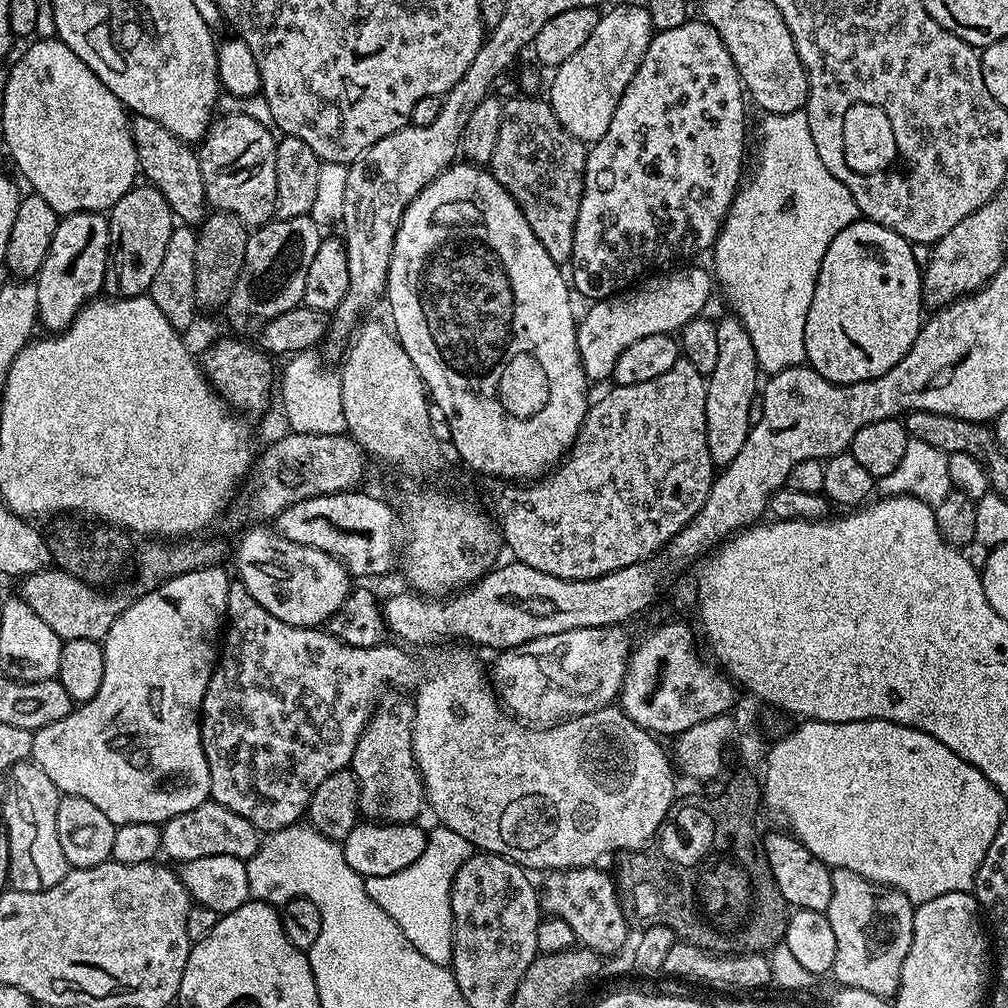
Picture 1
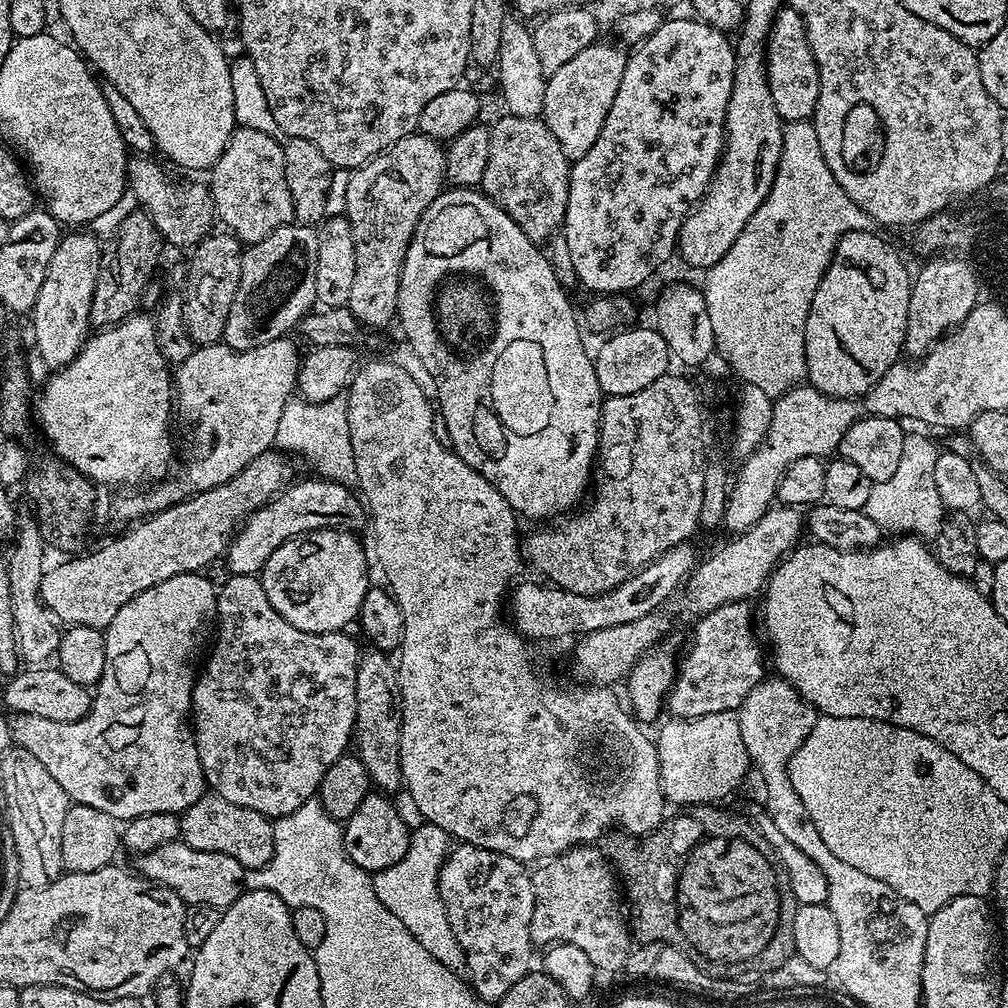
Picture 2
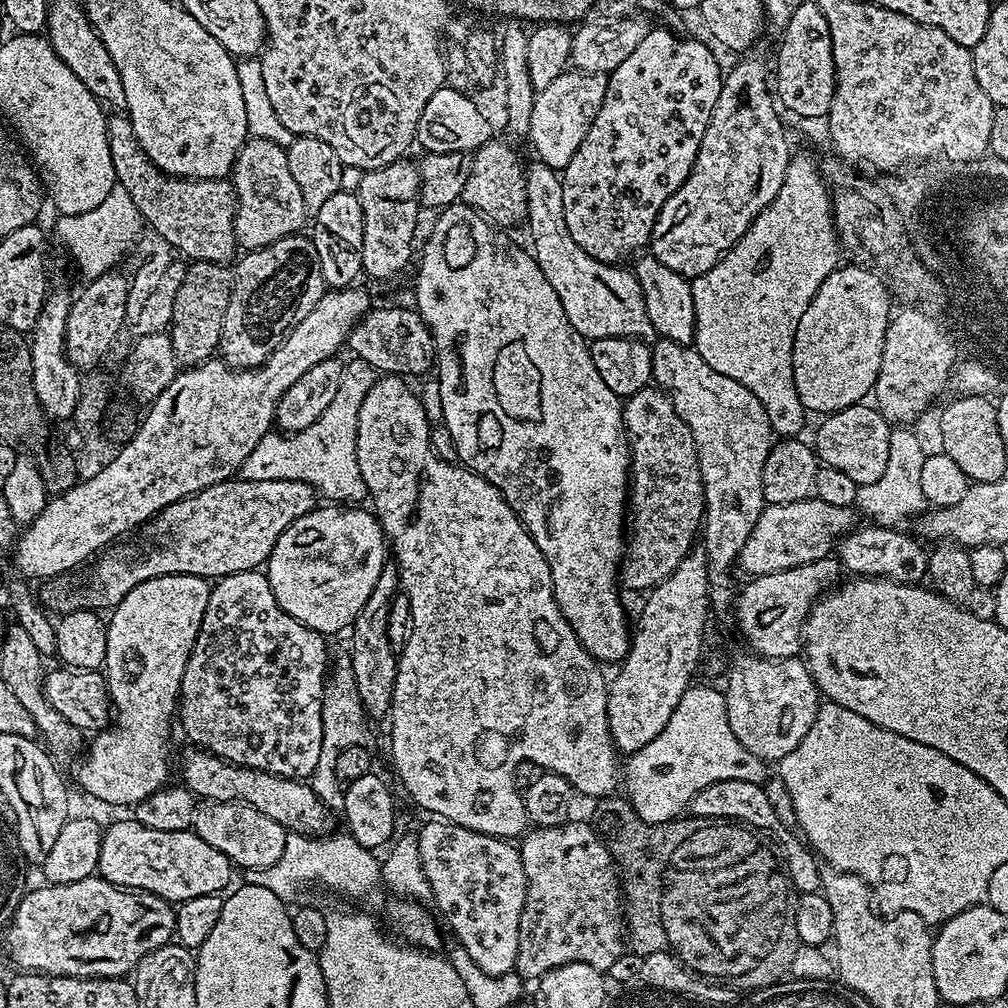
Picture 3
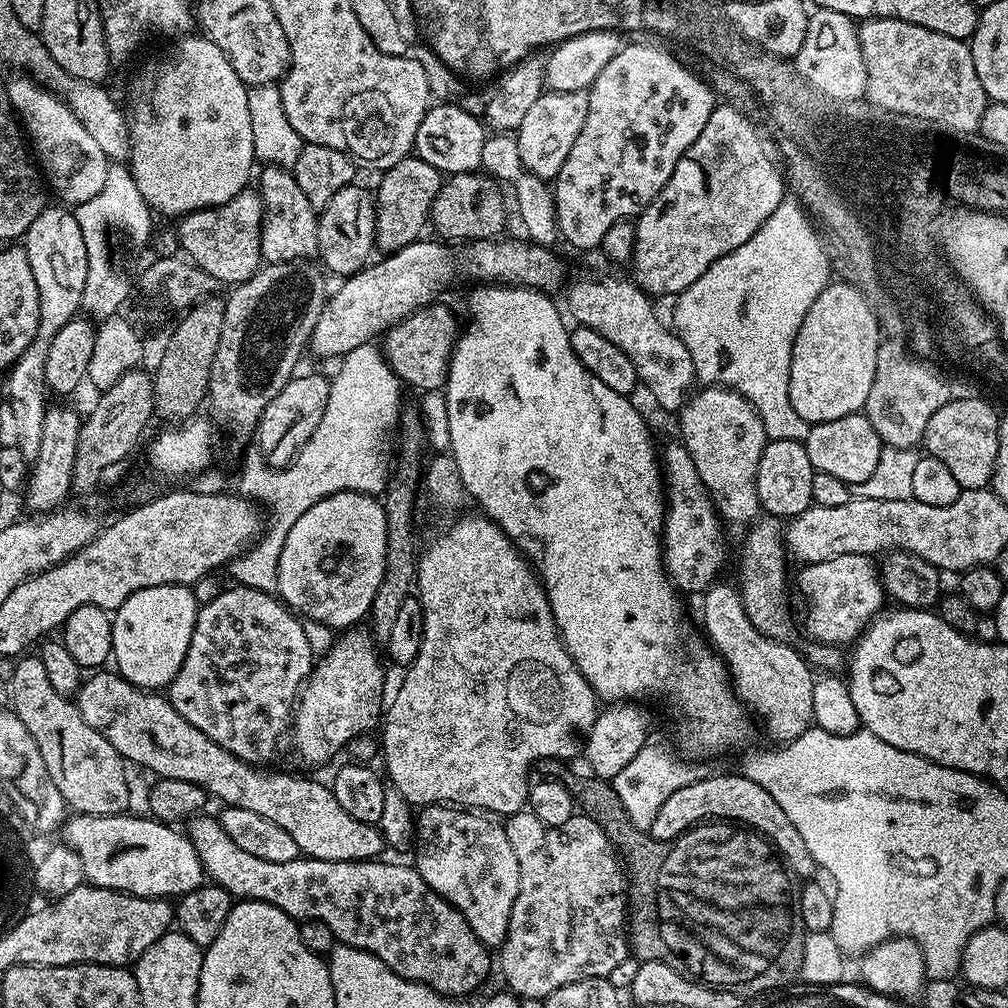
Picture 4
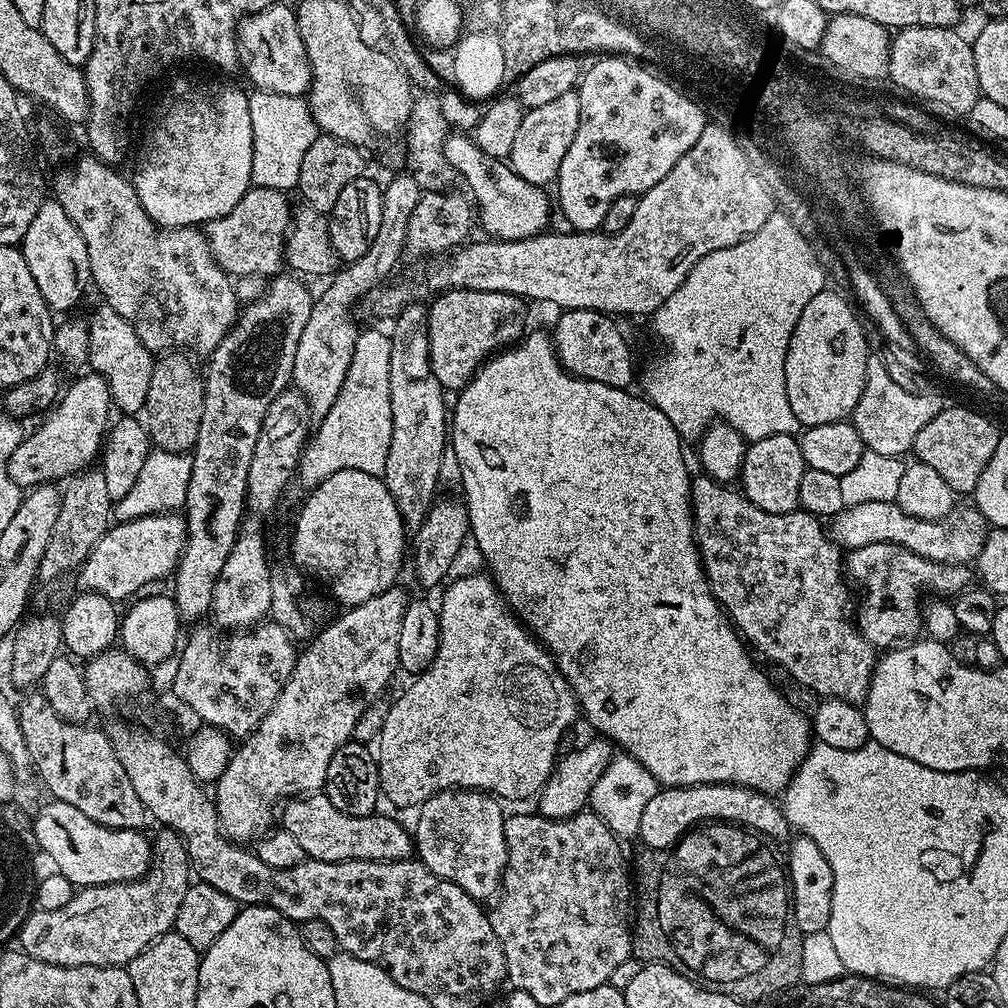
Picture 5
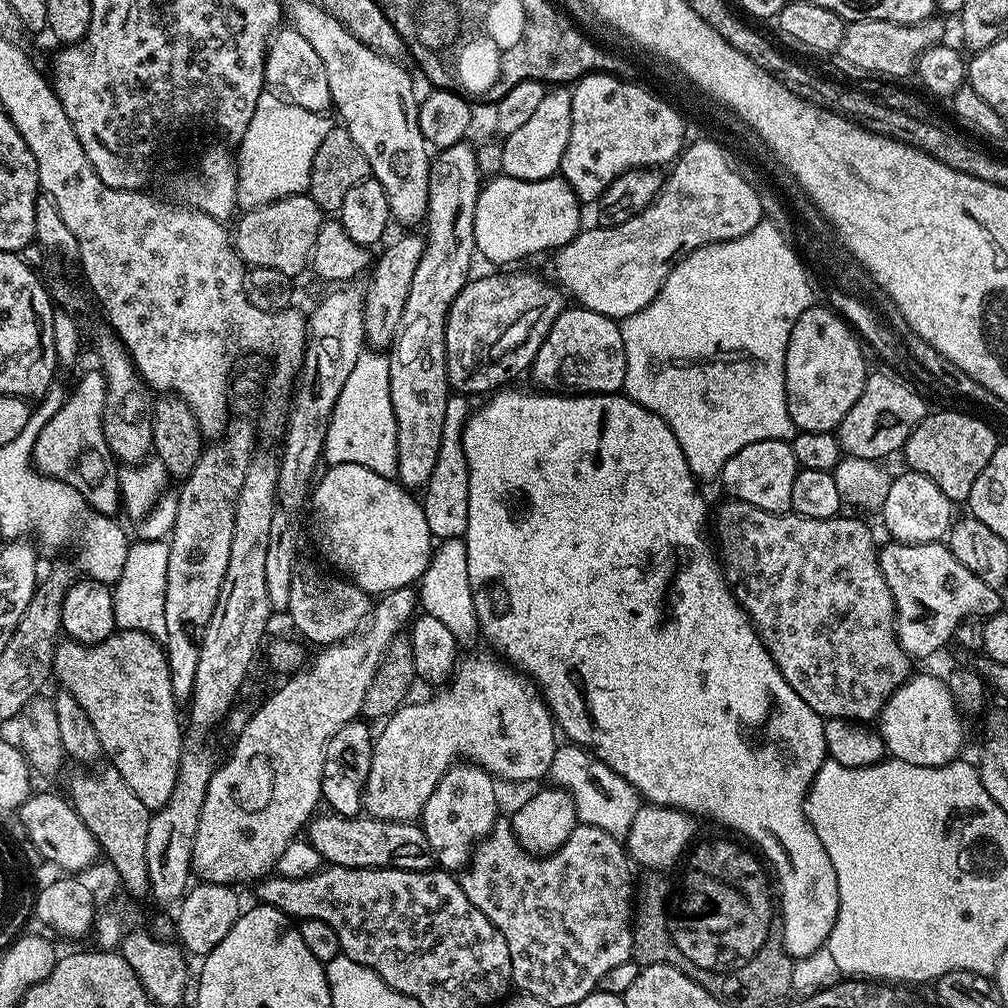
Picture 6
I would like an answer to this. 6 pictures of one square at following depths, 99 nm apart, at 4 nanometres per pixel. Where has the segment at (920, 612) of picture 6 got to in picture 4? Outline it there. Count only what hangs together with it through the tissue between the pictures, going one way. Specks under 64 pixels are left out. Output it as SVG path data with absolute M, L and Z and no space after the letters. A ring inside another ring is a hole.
M842 554L839 558L826 558L826 562L803 565L797 576L795 573L794 588L804 599L804 632L809 641L845 646L863 636L864 629L880 615L886 601L880 569L874 561L872 556Z

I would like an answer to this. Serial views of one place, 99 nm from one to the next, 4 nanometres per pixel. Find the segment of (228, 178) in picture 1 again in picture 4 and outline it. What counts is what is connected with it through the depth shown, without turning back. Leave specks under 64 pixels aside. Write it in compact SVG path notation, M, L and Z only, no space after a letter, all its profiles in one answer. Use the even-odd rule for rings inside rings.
M268 166L260 176L258 191L264 204L264 224L260 228L260 254L267 263L311 261L318 253L318 212L310 206L302 186L284 166Z

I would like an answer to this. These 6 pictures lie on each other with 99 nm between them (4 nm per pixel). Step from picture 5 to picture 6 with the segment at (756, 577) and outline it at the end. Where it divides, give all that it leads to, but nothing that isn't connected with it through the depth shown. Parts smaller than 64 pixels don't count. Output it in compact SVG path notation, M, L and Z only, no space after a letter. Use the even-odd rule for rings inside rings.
M729 499L727 503L716 512L716 540L720 543L718 560L728 587L736 595L736 601L742 605L745 614L752 620L756 633L760 635L760 641L766 646L770 658L774 658L782 678L786 678L794 694L798 694L798 698L802 698L802 702L806 702L806 706L810 706L810 710L820 716L829 720L875 721L890 697L913 675L914 668L913 661L904 653L896 637L894 598L890 594L890 586L886 586L886 578L882 578L878 543L876 544L875 538L872 537L871 530L862 521L847 514L830 518L806 518L795 514L758 510L758 506L750 506L741 500Z

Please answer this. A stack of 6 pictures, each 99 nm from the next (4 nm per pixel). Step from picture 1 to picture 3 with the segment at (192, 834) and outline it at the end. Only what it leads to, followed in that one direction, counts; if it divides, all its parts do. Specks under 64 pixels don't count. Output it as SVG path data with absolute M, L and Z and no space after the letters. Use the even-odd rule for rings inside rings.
M209 800L201 803L196 809L194 831L200 835L202 842L210 842L214 850L222 850L222 854L226 854L226 858L230 858L237 869L257 868L257 870L272 868L280 861L282 852L286 850L286 838L289 835L281 824L274 822L274 818L266 818L262 810L254 810L254 806L240 804L236 800L234 802Z

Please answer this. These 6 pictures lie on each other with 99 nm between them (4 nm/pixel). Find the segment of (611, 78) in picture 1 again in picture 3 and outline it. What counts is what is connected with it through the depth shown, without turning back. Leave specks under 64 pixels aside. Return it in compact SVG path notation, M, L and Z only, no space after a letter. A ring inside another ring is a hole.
M566 70L546 90L537 92L534 102L534 114L530 114L530 126L527 139L532 140L532 148L536 151L535 159L541 164L557 170L563 170L570 158L582 146L582 138L586 138L586 130L594 122L598 114L598 106L602 106L602 98L606 98L608 76L600 72L586 73L579 70Z

